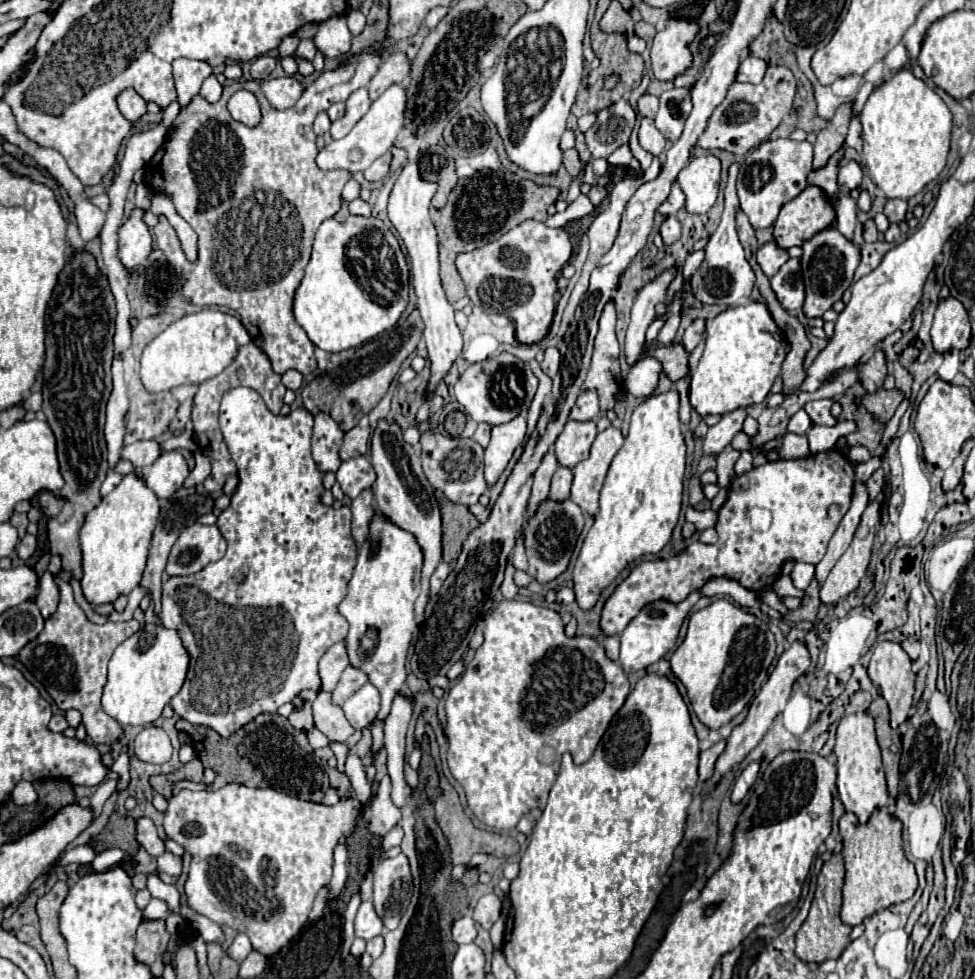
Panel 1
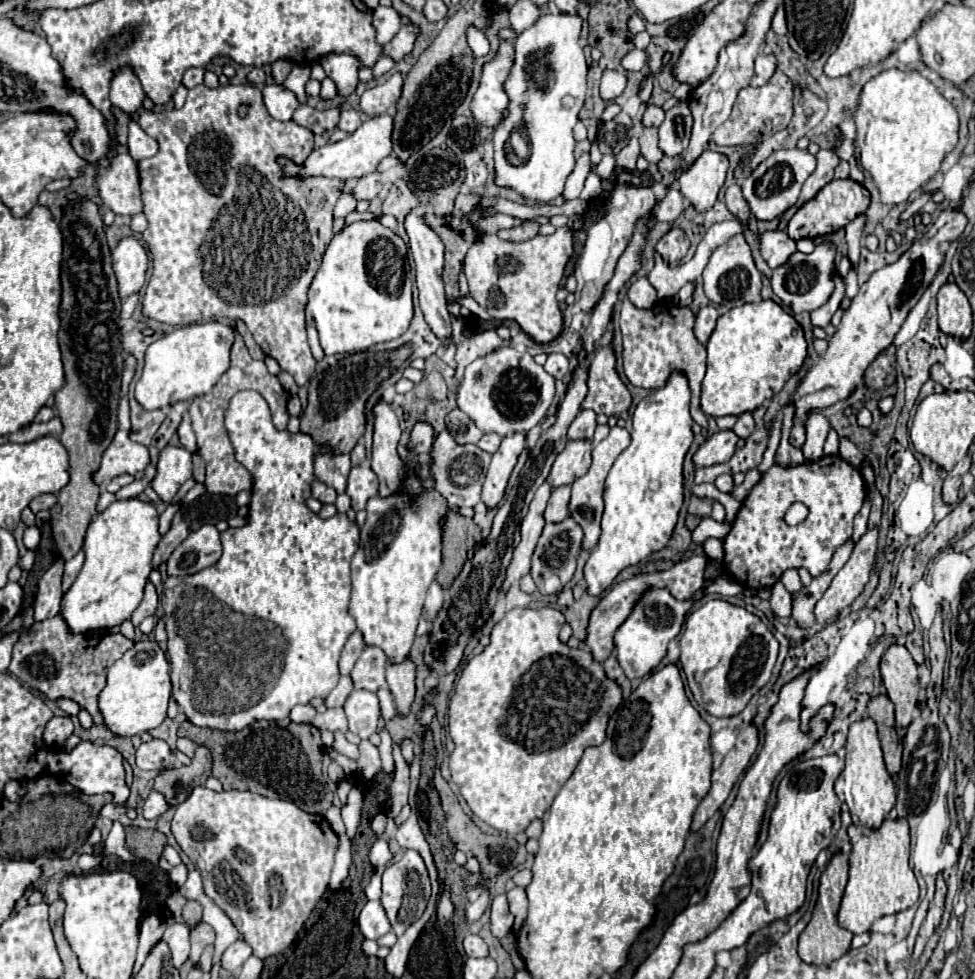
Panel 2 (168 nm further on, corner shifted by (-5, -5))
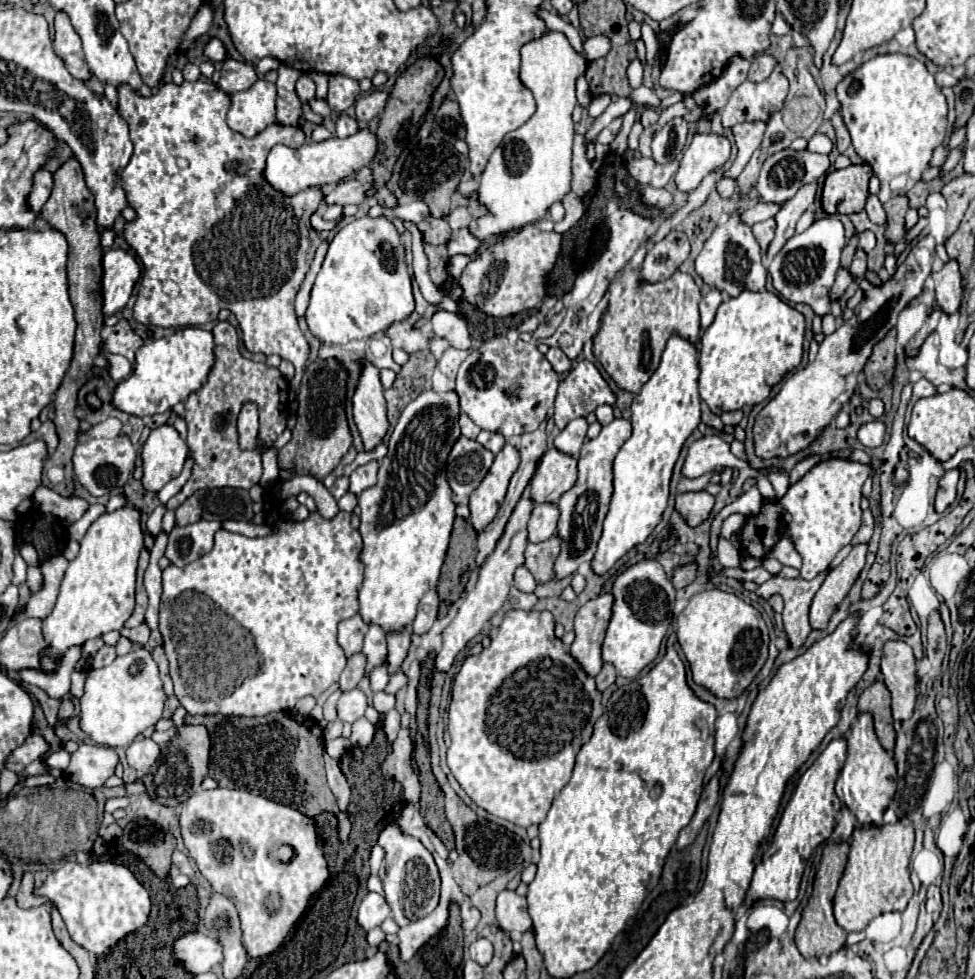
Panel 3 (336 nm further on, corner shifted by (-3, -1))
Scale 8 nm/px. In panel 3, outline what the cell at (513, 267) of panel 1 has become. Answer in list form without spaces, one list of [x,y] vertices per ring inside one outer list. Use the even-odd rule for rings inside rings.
[[[534,224],[524,228],[514,238],[500,240],[490,244],[476,260],[464,268],[460,276],[460,286],[464,288],[464,298],[478,306],[482,312],[490,316],[512,316],[524,310],[536,310],[546,300],[546,278],[556,264],[556,256],[560,252],[560,236],[558,232],[542,232]]]

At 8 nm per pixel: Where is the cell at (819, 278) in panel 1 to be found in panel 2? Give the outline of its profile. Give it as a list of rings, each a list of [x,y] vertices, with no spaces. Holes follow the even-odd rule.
[[[836,274],[836,276],[834,276],[834,282],[836,282],[836,290],[834,290],[834,294],[830,296],[830,300],[828,300],[822,308],[818,308],[818,310],[812,312],[812,324],[814,324],[814,326],[826,328],[826,326],[830,324],[834,312],[840,308],[840,302],[842,302],[842,298],[844,298],[844,280]]]

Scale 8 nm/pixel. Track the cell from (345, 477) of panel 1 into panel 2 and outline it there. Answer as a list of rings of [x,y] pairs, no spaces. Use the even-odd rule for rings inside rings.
[[[360,464],[350,470],[346,494],[352,498],[352,508],[356,512],[364,510],[366,500],[378,494],[378,478],[374,476],[374,472],[368,464]]]

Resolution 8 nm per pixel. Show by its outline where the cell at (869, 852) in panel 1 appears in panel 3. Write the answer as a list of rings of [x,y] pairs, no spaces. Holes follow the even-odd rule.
[[[900,818],[896,824],[854,828],[846,870],[834,896],[834,916],[844,930],[860,932],[878,914],[894,910],[902,912],[906,908],[914,894],[908,870],[912,846],[914,828],[908,818]]]

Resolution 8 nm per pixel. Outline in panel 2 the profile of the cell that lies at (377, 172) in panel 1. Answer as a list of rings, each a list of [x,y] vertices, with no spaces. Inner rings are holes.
[[[374,172],[374,174],[362,176],[362,178],[358,180],[358,184],[350,190],[350,194],[352,194],[356,200],[372,200],[372,198],[378,196],[380,190],[382,190],[380,174]]]

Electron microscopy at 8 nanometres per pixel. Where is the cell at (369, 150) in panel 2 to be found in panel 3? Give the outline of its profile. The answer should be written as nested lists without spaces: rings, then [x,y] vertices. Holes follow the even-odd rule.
[[[362,128],[348,138],[334,136],[320,144],[302,144],[296,150],[284,144],[276,144],[268,154],[264,176],[276,190],[280,190],[286,196],[292,196],[308,186],[336,184],[348,176],[354,176],[360,168],[372,164],[372,156],[376,156],[376,148],[378,148],[376,132],[372,132],[370,128]]]

